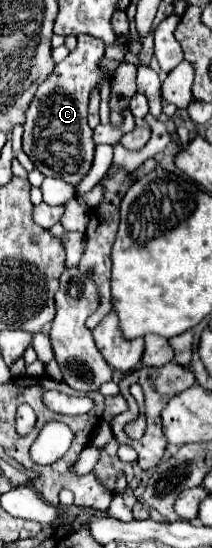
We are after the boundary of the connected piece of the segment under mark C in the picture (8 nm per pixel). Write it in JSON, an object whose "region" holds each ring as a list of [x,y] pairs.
{"region":[[[80,35],[78,47],[56,65],[50,79],[46,79],[26,111],[24,123],[24,153],[32,159],[36,169],[44,177],[56,177],[72,187],[76,187],[84,175],[90,171],[94,161],[94,139],[92,129],[88,127],[88,97],[94,87],[100,89],[100,119],[104,119],[104,107],[110,93],[110,83],[106,71],[100,69],[104,57],[104,41],[92,35]]]}

